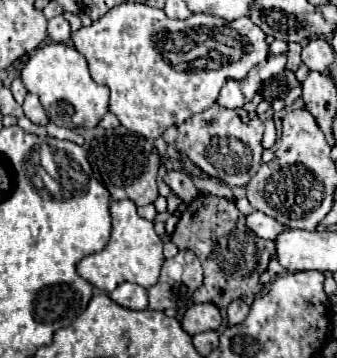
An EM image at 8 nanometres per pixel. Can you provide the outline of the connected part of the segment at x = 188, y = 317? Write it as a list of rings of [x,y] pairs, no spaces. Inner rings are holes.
[[[193,304],[185,310],[181,326],[187,334],[199,334],[205,330],[217,330],[221,324],[221,314],[213,304]]]

